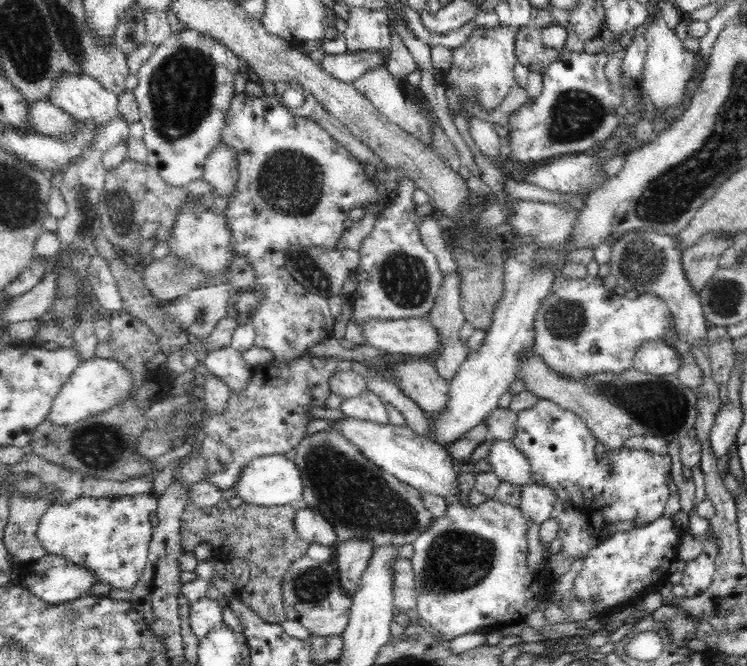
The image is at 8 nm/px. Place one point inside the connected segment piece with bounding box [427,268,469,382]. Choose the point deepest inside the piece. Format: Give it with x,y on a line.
447,316

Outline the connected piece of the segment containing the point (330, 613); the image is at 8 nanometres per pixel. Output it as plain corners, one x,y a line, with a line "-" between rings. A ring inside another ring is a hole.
306,554
289,566
281,583
286,619
298,621
311,635
342,637
349,622
353,596
342,589
339,570
334,568
334,564
334,560
319,562

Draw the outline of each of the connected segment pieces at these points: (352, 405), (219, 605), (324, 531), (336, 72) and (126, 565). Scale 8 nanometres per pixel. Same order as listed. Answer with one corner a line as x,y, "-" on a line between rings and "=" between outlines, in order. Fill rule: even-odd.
366,390
353,398
344,399
341,409
348,418
385,425
389,419
385,405
379,396
=
206,597
197,600
190,610
192,634
196,635
198,640
205,638
214,626
224,624
223,611
229,607
230,602
226,602
224,598
214,600
=
304,505
298,508
294,527
298,537
310,544
336,545
337,536
332,523
316,509
=
348,53
325,55
320,67
338,80
353,84
364,71
384,63
380,53
=
153,493
117,498
74,498
72,502
50,504
38,522
36,540
46,554
60,555
88,569
96,582
132,590
148,562
153,527
150,514
156,512
159,497

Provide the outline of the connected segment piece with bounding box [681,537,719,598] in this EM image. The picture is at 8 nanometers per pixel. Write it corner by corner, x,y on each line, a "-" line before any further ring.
715,538
702,542
702,554
686,563
681,583
686,589
687,598
696,598
710,586
715,573
715,558
719,553

